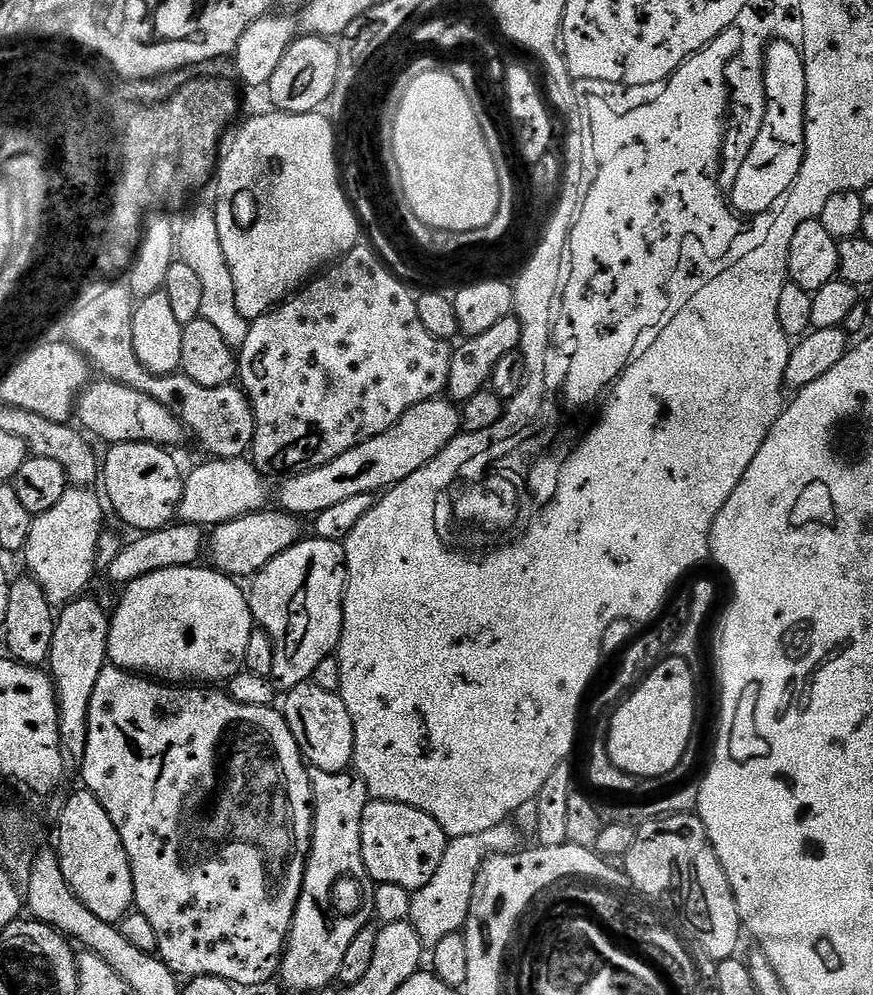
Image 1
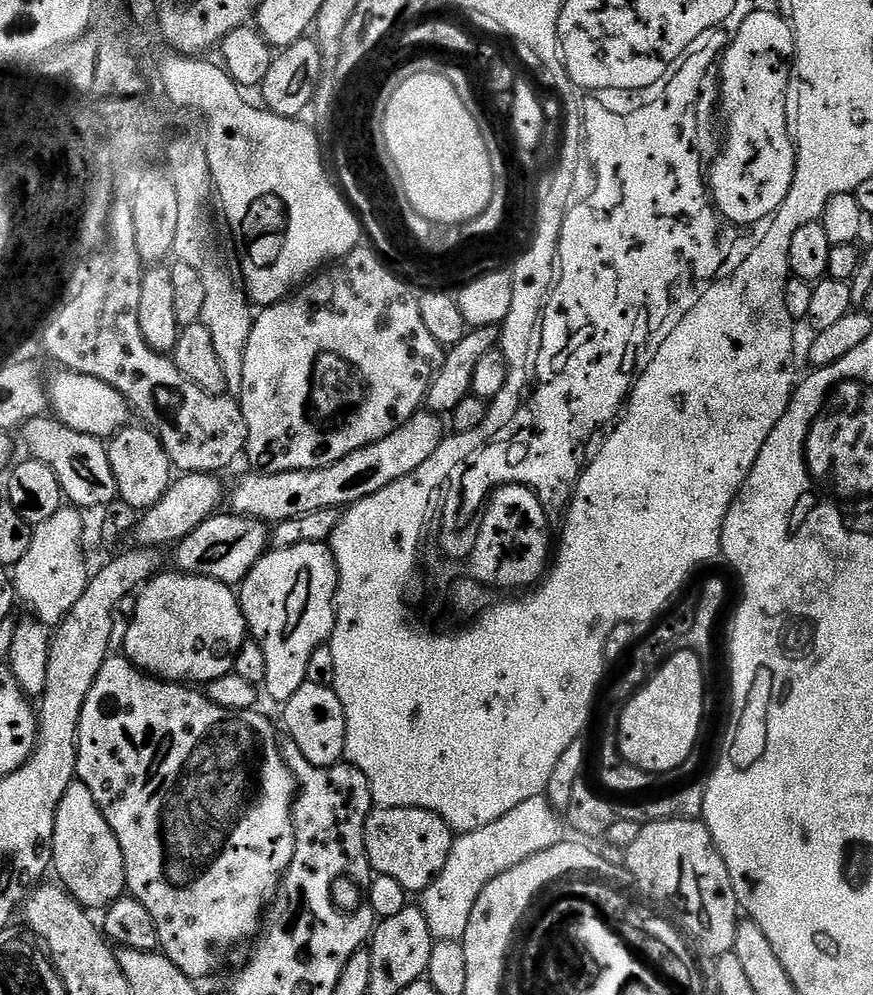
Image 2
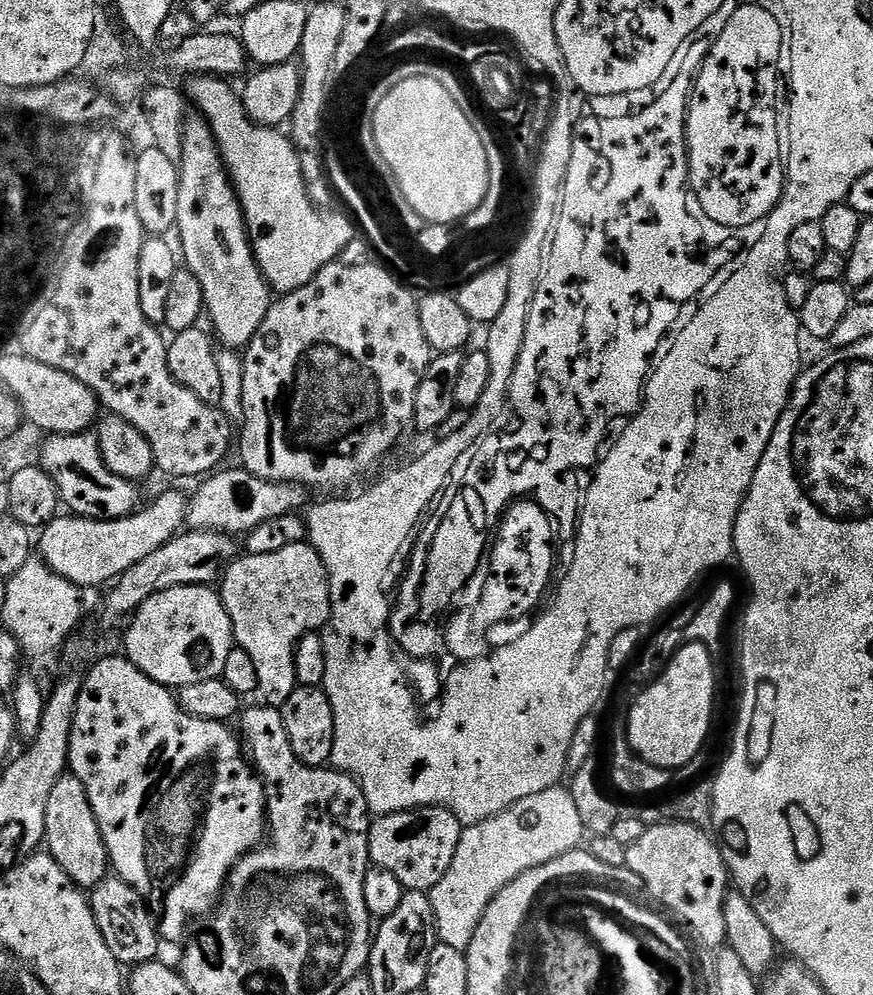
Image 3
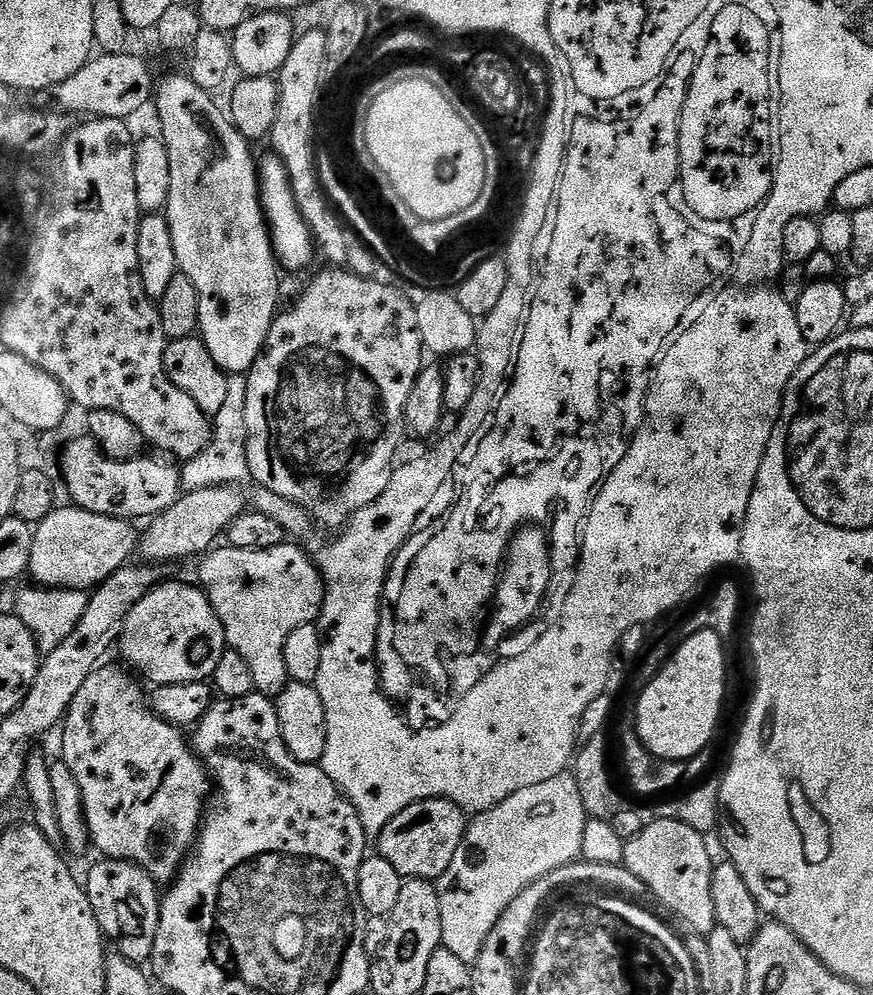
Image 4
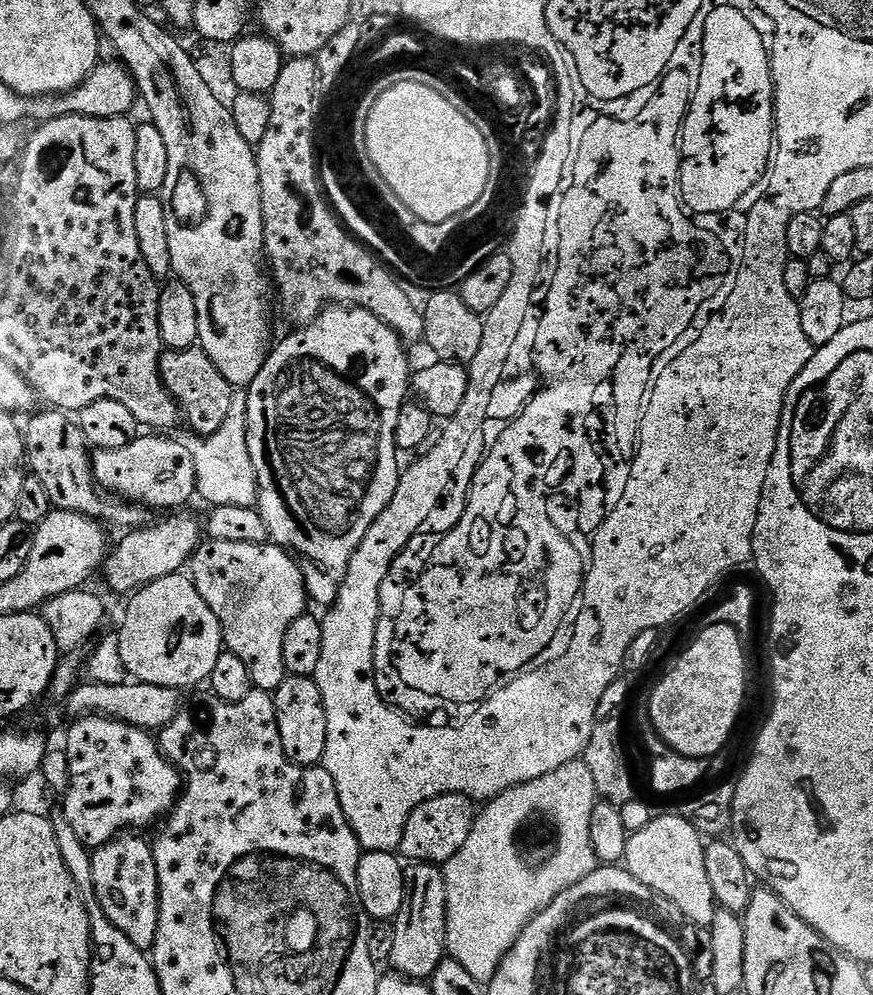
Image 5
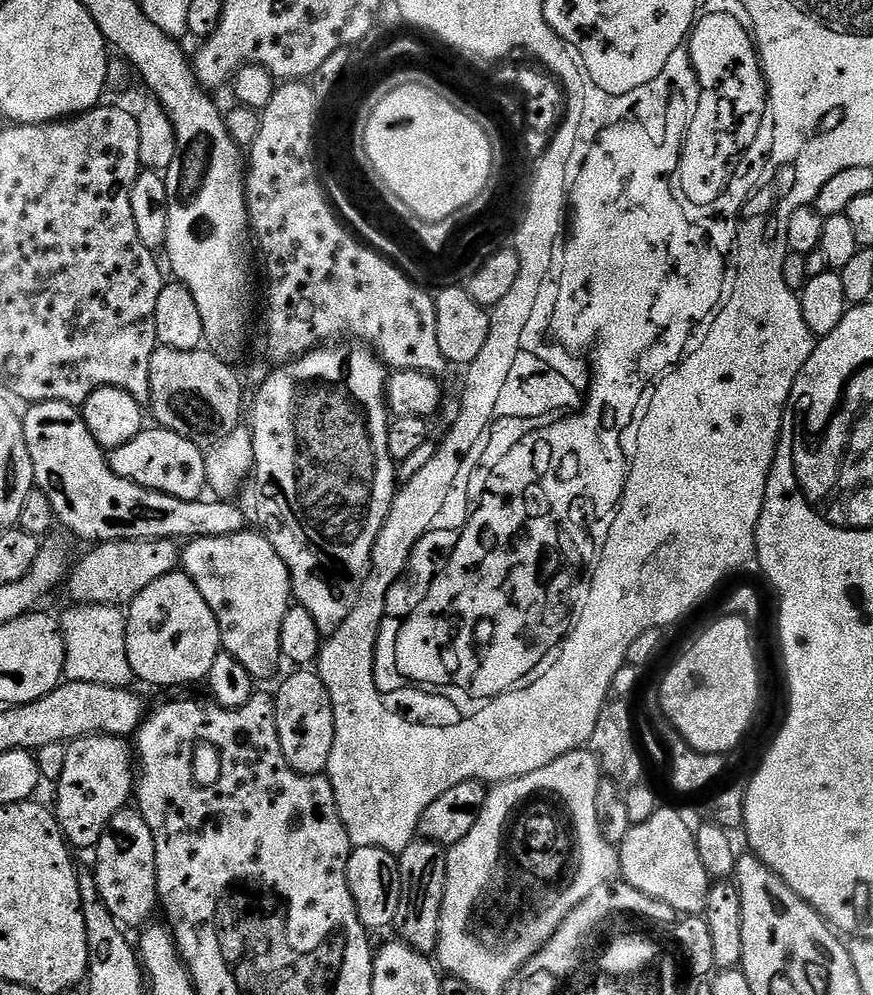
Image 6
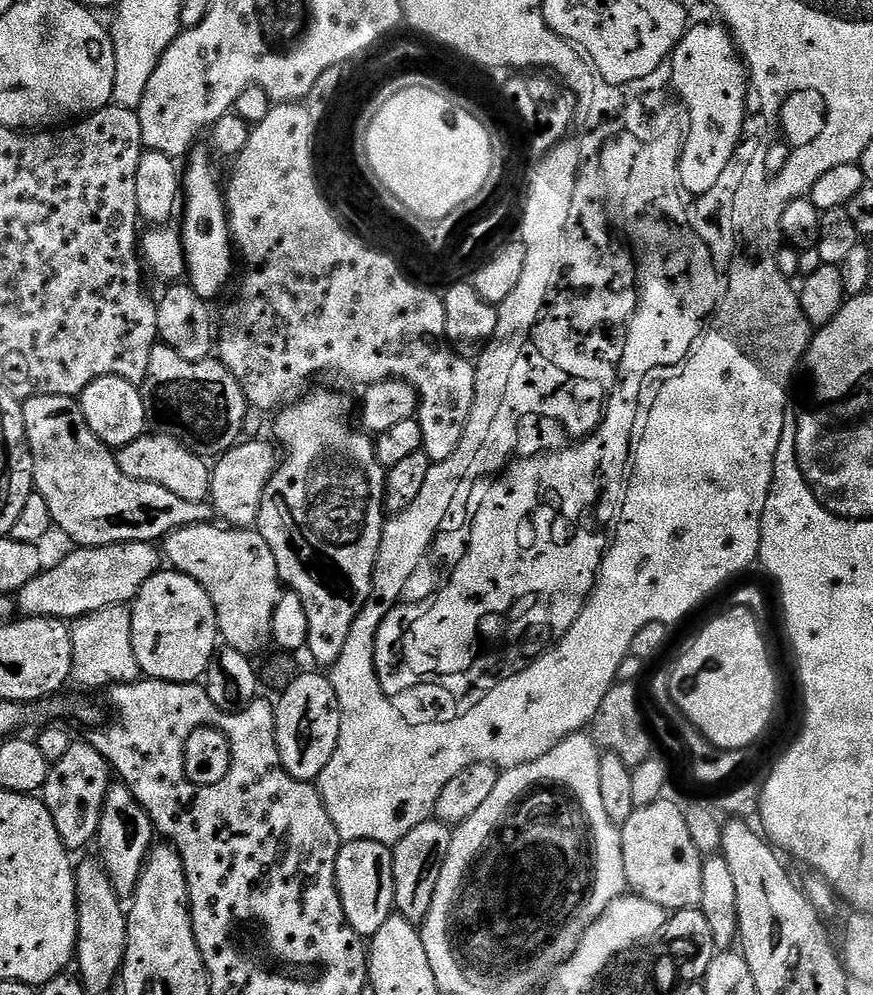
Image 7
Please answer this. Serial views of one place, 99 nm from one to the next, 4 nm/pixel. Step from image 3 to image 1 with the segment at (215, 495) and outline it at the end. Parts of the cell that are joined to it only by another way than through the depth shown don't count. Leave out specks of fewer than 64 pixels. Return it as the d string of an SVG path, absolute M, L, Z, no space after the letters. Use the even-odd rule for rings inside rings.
M433 398L418 402L418 406L410 406L410 410L406 410L406 414L382 435L354 446L354 450L334 458L334 462L326 462L326 466L289 475L280 488L279 507L294 516L315 518L322 510L330 510L330 506L353 494L376 494L387 490L410 478L414 470L422 470L422 466L431 462L461 432L461 409L453 401Z

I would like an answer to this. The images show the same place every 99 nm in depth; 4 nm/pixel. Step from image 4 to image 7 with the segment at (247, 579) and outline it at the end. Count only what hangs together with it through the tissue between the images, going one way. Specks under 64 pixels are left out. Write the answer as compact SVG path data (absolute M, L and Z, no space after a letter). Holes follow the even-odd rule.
M215 523L195 524L194 526L186 526L179 528L176 532L171 532L169 536L165 536L162 541L162 556L165 561L168 560L175 571L186 574L190 578L194 578L194 582L198 582L198 586L202 586L202 590L206 590L206 594L210 594L210 602L214 602L214 610L216 611L216 627L218 636L227 647L238 650L242 655L249 658L256 658L256 655L263 650L264 647L269 647L272 644L272 623L274 622L274 606L278 602L282 591L282 581L278 574L278 566L274 562L274 554L270 550L270 546L266 546L266 542L260 536L259 531L245 530L243 528L233 528L231 526L219 526L215 528Z

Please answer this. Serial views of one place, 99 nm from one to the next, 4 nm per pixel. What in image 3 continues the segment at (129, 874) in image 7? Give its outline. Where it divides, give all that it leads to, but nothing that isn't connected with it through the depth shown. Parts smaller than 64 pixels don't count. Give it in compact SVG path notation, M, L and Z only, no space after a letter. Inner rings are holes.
M109 878L103 880L97 888L91 889L90 903L98 928L102 930L102 938L106 938L110 954L114 954L114 958L121 966L145 964L148 960L157 959L161 955L162 941L157 917L149 901L137 888L122 879Z

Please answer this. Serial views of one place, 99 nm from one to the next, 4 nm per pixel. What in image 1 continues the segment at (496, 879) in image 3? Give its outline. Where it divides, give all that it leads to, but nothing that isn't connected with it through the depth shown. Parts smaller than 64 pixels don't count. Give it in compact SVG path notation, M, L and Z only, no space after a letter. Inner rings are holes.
M512 822L499 824L482 834L453 836L442 854L442 863L438 865L438 874L426 882L412 897L410 922L418 930L418 938L425 946L442 942L450 934L460 932L468 920L470 898L474 894L474 882L478 870L487 856L498 852L515 852L521 847L520 836Z

